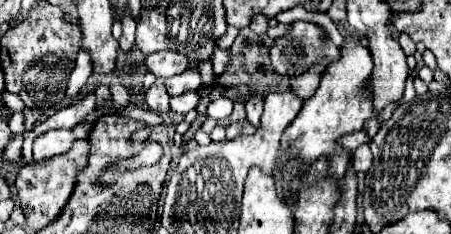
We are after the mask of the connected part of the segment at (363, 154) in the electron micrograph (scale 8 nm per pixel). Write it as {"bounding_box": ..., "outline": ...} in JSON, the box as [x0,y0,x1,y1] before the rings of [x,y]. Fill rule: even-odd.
{"bounding_box":[353,144,371,172],"outline":[[[361,144],[355,154],[353,154],[353,168],[357,172],[367,172],[371,168],[371,150],[369,150],[369,144]]]}

